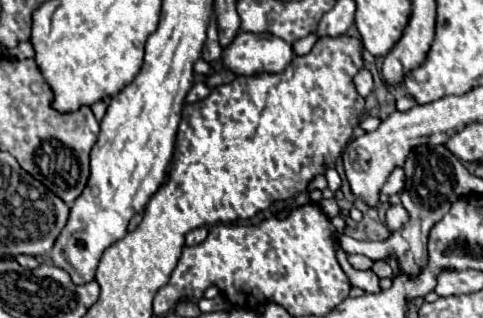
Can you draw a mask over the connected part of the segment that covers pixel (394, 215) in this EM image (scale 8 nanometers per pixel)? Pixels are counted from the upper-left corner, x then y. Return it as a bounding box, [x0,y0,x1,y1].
[387,206,407,232]

